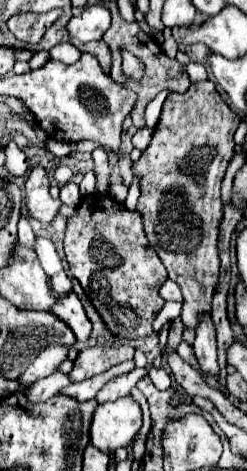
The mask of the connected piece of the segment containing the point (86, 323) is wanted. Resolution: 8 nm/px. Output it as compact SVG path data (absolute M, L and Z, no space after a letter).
M71 293L69 297L61 297L57 301L57 305L53 305L51 313L55 313L57 317L61 317L75 333L77 341L87 341L91 337L91 321L85 315L83 303L79 301L79 297L75 293Z

